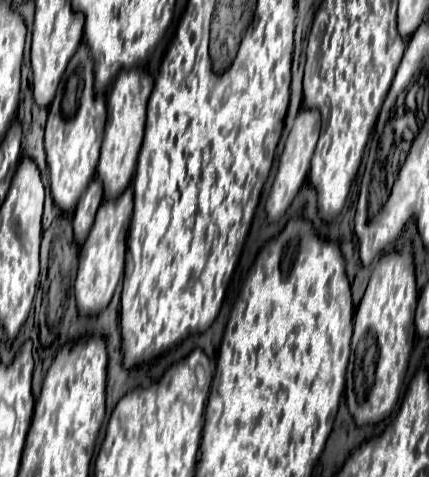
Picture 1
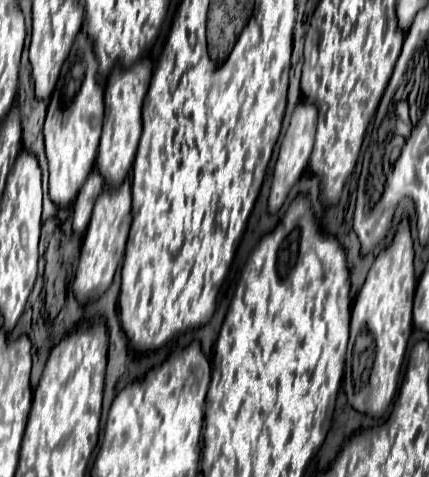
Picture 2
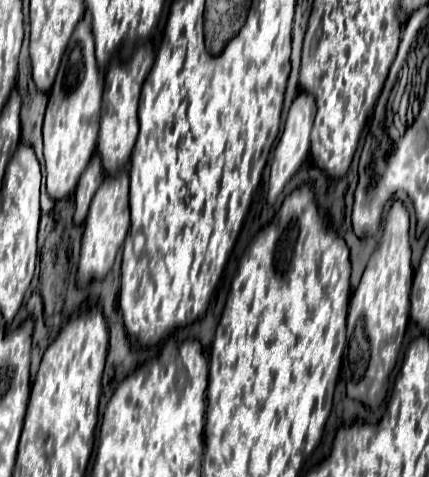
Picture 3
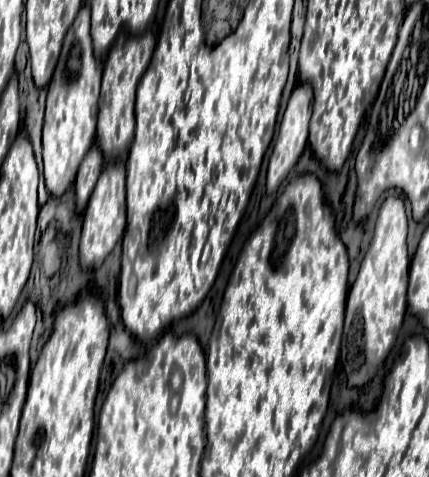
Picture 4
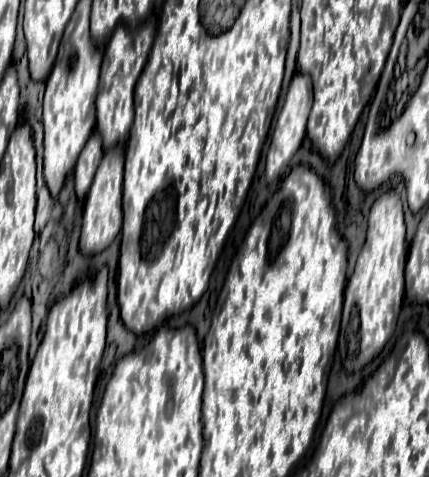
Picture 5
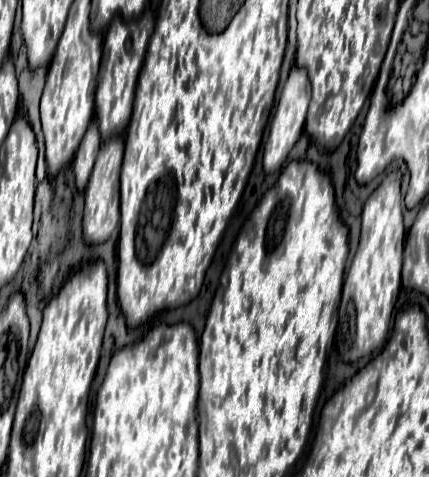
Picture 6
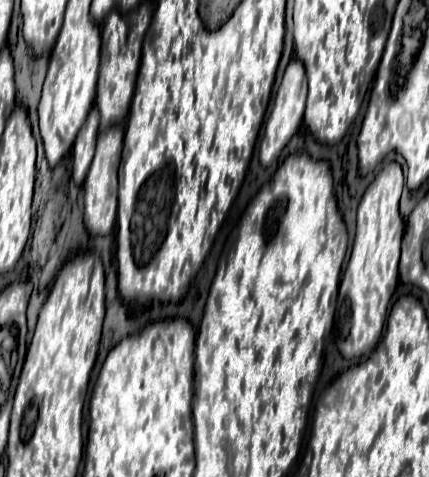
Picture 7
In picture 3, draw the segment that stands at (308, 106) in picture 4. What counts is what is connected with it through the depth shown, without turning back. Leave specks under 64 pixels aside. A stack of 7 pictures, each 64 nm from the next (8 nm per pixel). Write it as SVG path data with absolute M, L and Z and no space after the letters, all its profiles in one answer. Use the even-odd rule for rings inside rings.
M300 92L298 98L294 100L290 112L288 112L288 120L286 120L282 138L280 138L280 142L276 146L276 152L274 152L274 162L272 162L272 170L270 170L270 190L268 190L268 204L270 206L274 206L276 198L284 190L284 186L290 182L290 178L298 172L298 168L308 158L308 152L310 152L310 130L312 130L314 116L316 116L314 96L306 94L306 92Z

